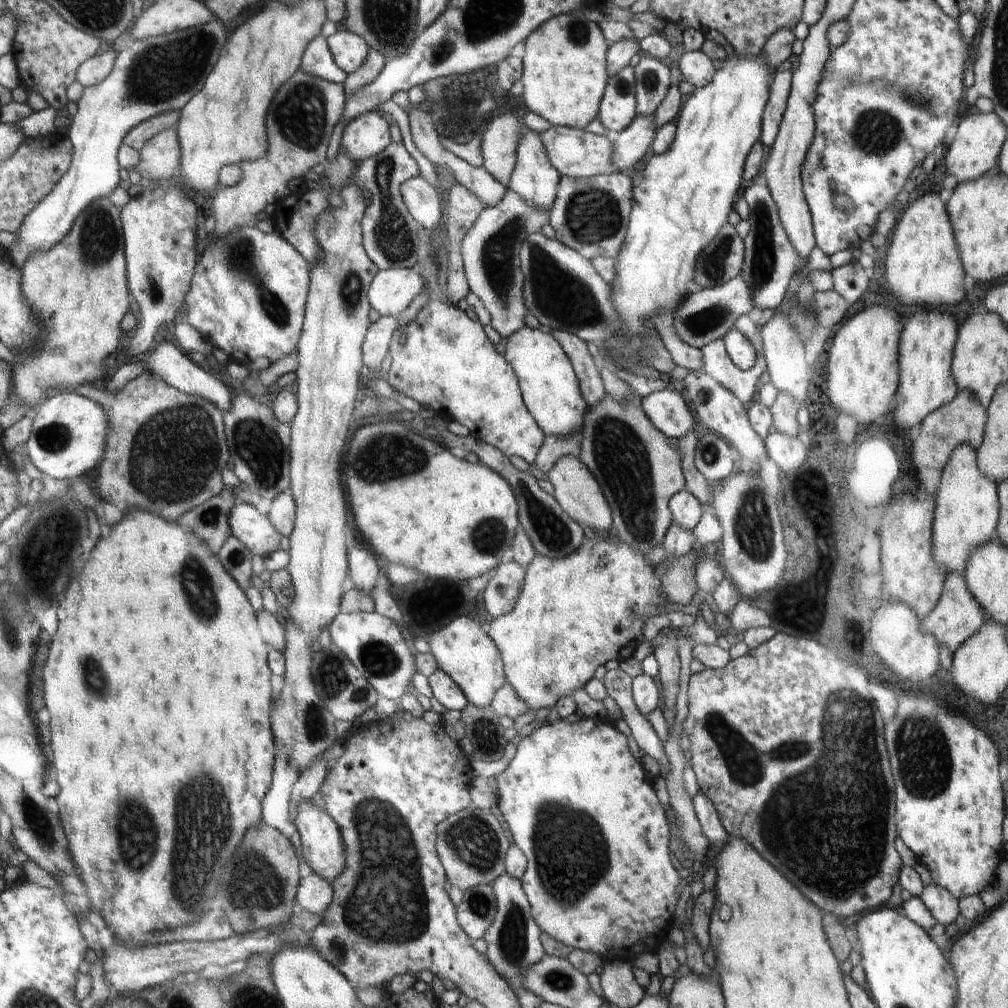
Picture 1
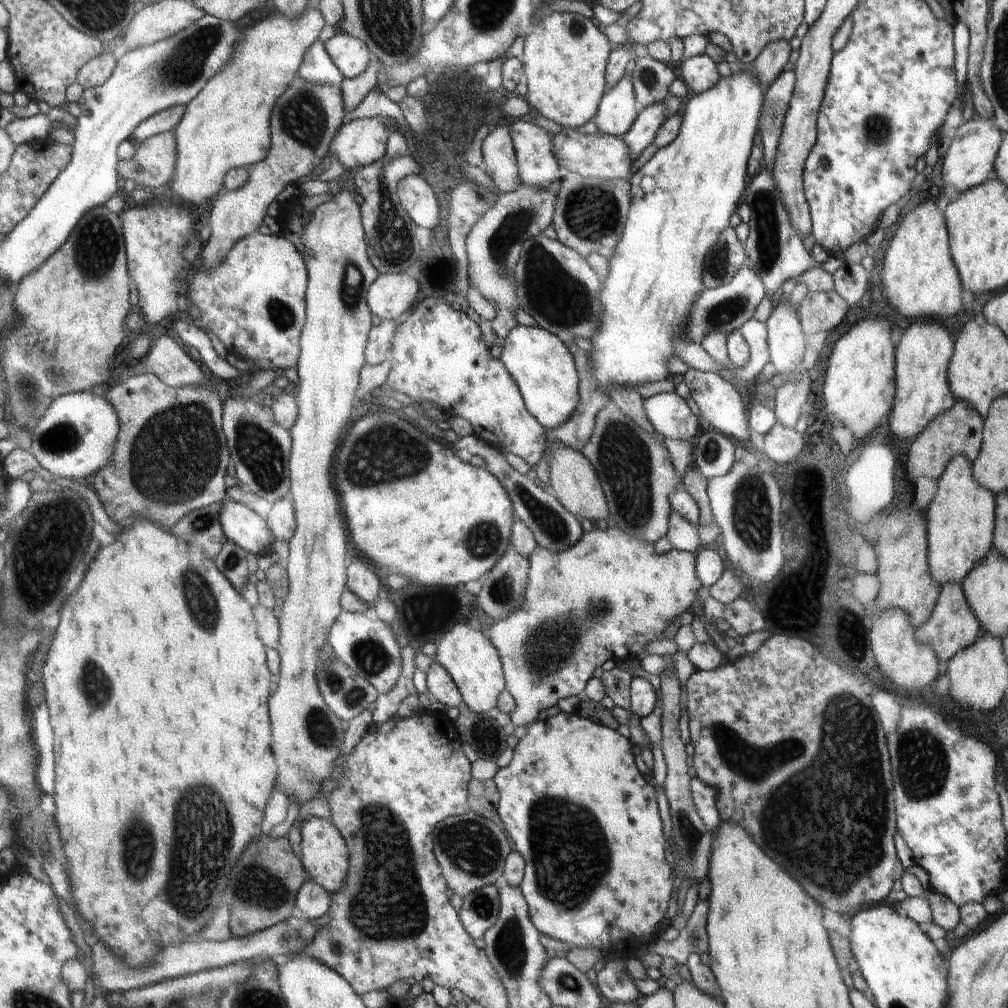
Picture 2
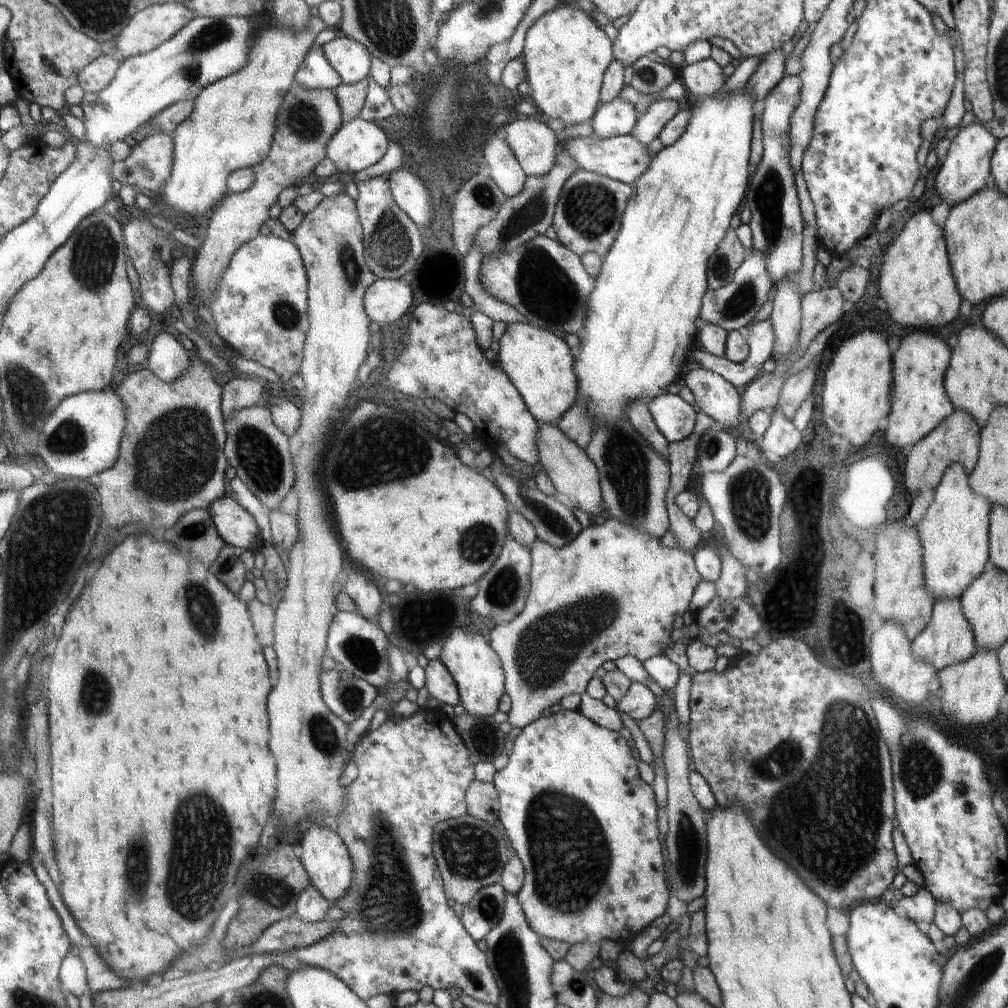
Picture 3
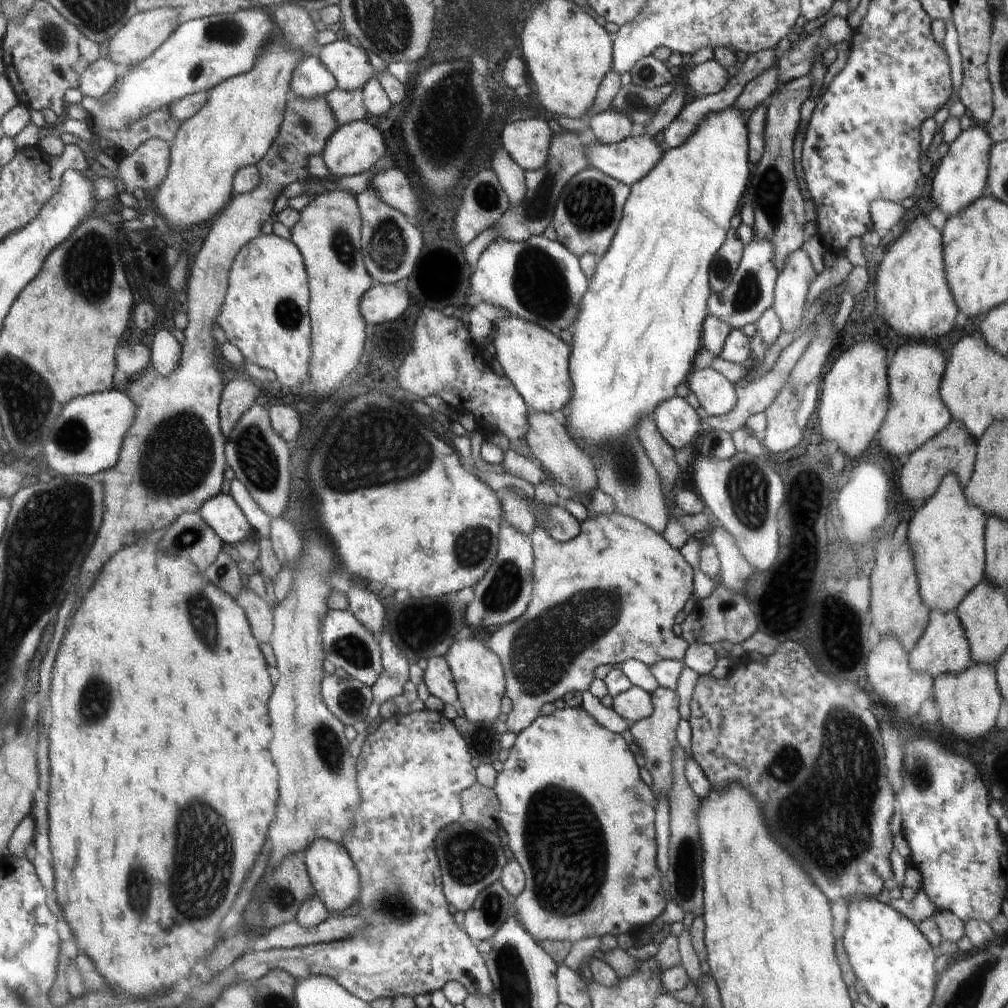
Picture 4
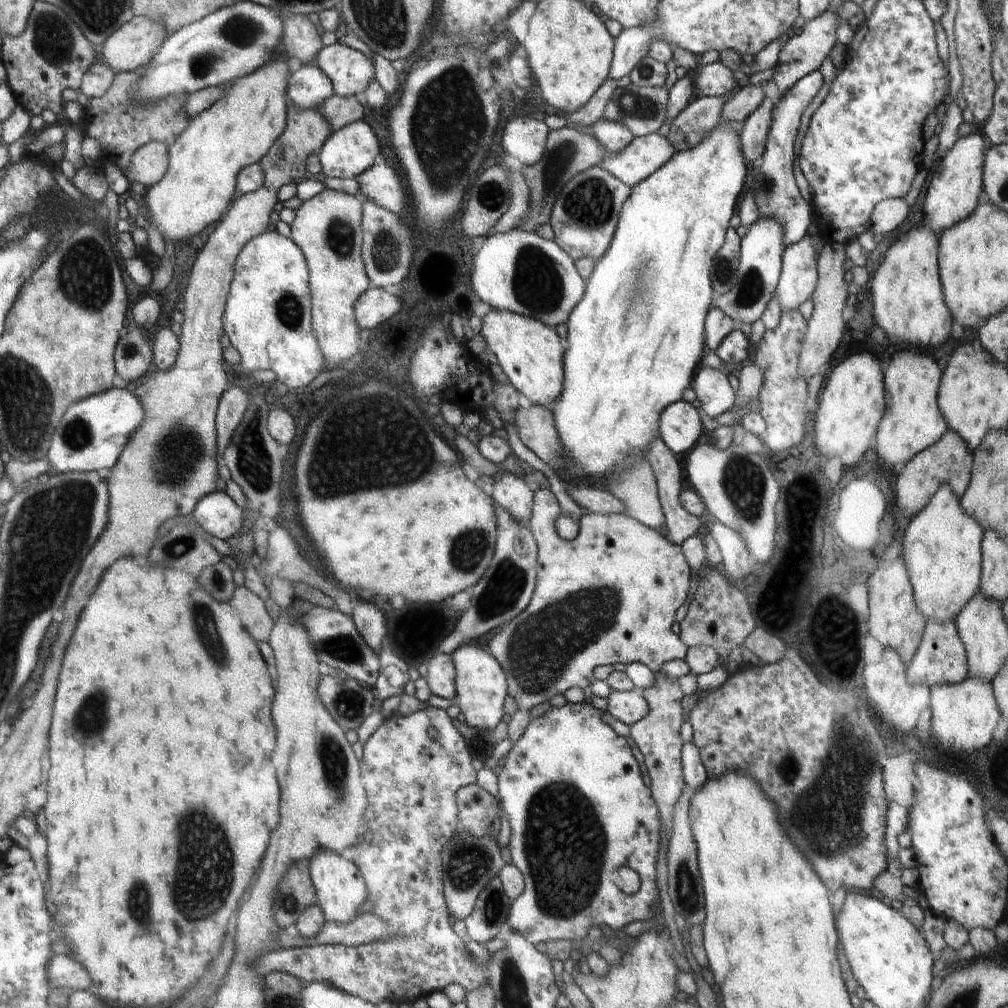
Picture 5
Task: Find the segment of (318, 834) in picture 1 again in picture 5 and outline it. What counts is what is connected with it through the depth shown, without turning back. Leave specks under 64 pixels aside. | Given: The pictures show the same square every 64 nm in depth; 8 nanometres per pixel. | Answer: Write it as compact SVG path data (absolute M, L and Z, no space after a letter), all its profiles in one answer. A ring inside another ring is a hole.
M320 849L307 864L317 894L317 906L323 911L325 921L348 923L359 917L361 912L358 912L358 908L367 900L367 886L357 865L349 857L328 849Z

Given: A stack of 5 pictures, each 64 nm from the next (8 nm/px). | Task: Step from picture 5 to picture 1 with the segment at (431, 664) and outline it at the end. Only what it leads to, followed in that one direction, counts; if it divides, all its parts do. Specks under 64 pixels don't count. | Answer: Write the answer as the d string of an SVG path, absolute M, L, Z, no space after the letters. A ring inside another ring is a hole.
M436 669L429 677L428 683L432 694L446 710L464 710L468 706L469 700L466 700L465 693L452 679L452 677L440 669Z

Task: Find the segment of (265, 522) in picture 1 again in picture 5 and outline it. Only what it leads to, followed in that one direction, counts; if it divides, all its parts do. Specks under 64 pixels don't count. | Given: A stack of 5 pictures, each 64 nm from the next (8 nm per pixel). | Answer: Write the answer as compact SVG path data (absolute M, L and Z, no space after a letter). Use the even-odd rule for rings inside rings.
M214 492L197 509L194 517L214 537L230 542L242 535L244 514L228 492Z

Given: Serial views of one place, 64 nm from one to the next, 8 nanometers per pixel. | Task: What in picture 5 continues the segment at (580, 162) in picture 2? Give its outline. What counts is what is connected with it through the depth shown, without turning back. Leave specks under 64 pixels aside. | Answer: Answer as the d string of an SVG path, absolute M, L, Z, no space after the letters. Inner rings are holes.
M658 133L648 134L633 138L621 152L606 152L598 167L634 187L642 180L649 179L658 168L673 158L676 151L666 137Z

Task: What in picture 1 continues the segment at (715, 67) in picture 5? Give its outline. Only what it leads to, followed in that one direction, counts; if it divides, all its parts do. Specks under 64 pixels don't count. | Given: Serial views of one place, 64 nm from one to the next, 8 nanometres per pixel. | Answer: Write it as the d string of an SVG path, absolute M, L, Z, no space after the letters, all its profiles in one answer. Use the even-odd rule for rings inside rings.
M701 50L698 52L684 52L677 59L679 69L684 81L697 88L704 88L710 84L717 71L714 69L713 59Z

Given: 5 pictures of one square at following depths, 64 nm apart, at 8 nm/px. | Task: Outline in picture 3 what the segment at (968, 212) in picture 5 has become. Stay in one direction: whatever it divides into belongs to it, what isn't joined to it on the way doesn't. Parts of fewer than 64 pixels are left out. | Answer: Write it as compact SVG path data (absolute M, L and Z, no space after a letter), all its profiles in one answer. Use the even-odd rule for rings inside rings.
M975 120L966 127L960 127L958 134L951 140L947 155L939 167L936 186L942 196L950 196L954 204L966 202L976 192L984 190L986 178L990 176L990 160L993 160L998 138L990 132L987 124Z

